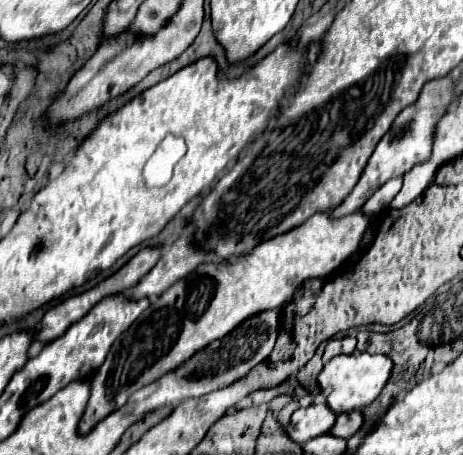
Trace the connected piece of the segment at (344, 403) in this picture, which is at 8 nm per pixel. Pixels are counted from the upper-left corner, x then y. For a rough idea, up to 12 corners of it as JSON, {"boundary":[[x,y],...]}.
{"boundary":[[385,354],[335,356],[319,374],[335,414],[377,400],[393,372]]}

